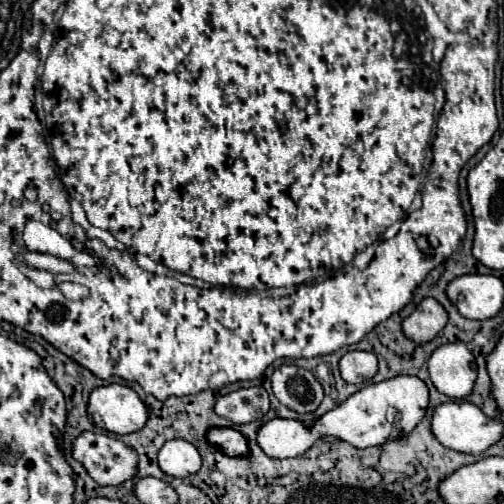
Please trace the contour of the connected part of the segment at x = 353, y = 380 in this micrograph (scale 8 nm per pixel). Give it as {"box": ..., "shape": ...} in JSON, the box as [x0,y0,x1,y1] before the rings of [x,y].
{"box":[339,352,377,384],"shape":[[[347,352],[341,362],[339,362],[339,370],[345,382],[349,384],[363,384],[367,380],[371,380],[377,374],[377,356],[373,352]]]}

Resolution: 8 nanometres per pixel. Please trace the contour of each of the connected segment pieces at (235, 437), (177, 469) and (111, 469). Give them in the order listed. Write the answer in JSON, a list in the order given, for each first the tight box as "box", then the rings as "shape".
[{"box":[207,428,249,456],"shape":[[[211,428],[207,432],[207,440],[223,450],[227,456],[245,456],[249,454],[249,446],[245,436],[235,428]]]},{"box":[159,440,201,478],"shape":[[[169,440],[159,452],[159,466],[165,474],[175,478],[185,478],[201,468],[199,450],[187,440]]]},{"box":[73,432,139,486],"shape":[[[83,432],[75,438],[73,458],[77,458],[101,486],[119,486],[131,480],[139,464],[139,454],[131,446],[95,432]]]}]

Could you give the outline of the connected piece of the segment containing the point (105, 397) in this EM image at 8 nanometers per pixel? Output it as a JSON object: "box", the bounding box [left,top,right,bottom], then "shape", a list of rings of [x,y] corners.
{"box":[87,384,147,434],"shape":[[[123,384],[95,388],[87,406],[89,414],[99,414],[103,428],[113,434],[131,434],[147,422],[147,406],[137,392]]]}

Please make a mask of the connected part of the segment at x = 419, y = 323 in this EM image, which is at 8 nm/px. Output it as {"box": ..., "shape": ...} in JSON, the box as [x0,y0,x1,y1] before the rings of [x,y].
{"box":[403,298,449,344],"shape":[[[425,298],[415,312],[403,320],[403,332],[407,338],[411,338],[417,344],[425,344],[433,340],[447,324],[449,316],[447,310],[435,300],[435,298]]]}

